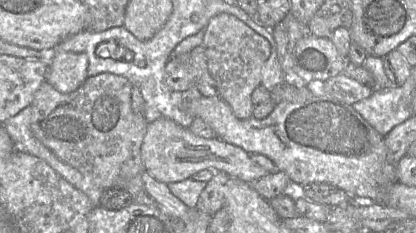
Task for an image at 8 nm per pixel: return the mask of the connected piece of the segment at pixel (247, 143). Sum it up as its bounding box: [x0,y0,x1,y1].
[185,94,395,202]

